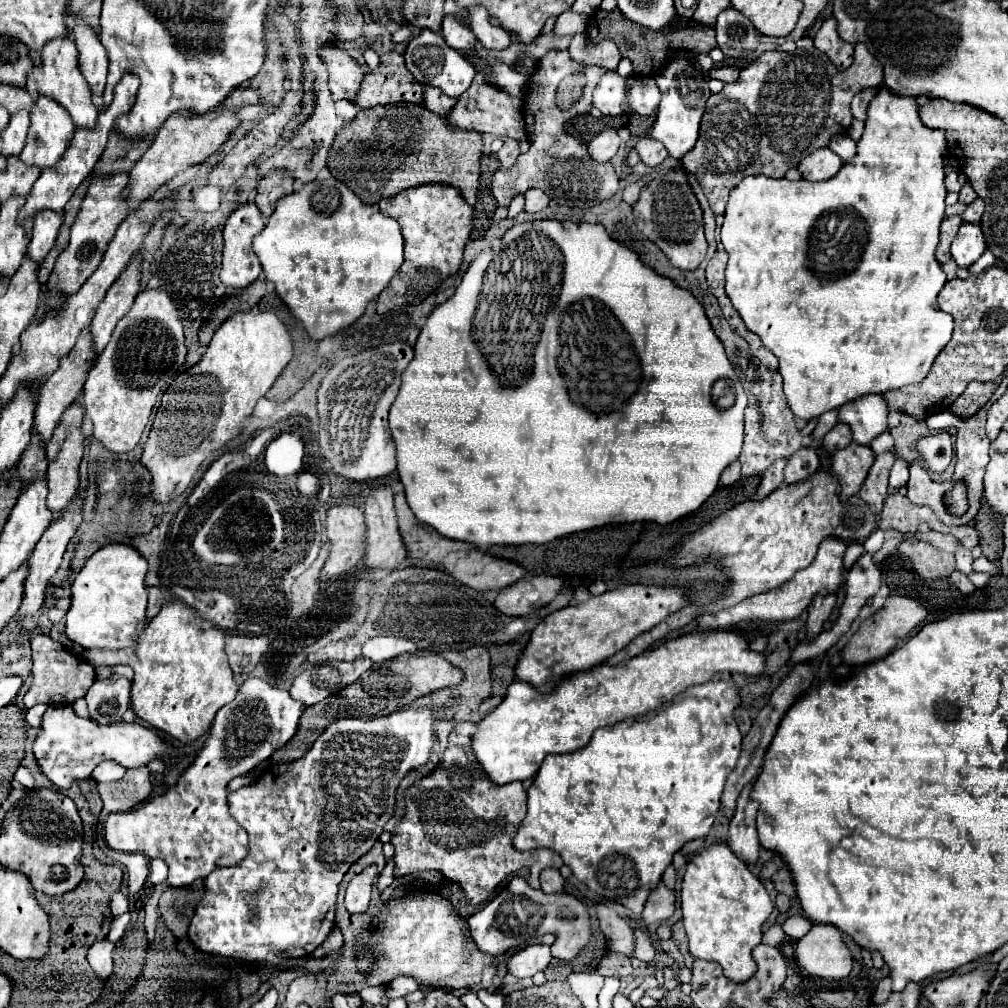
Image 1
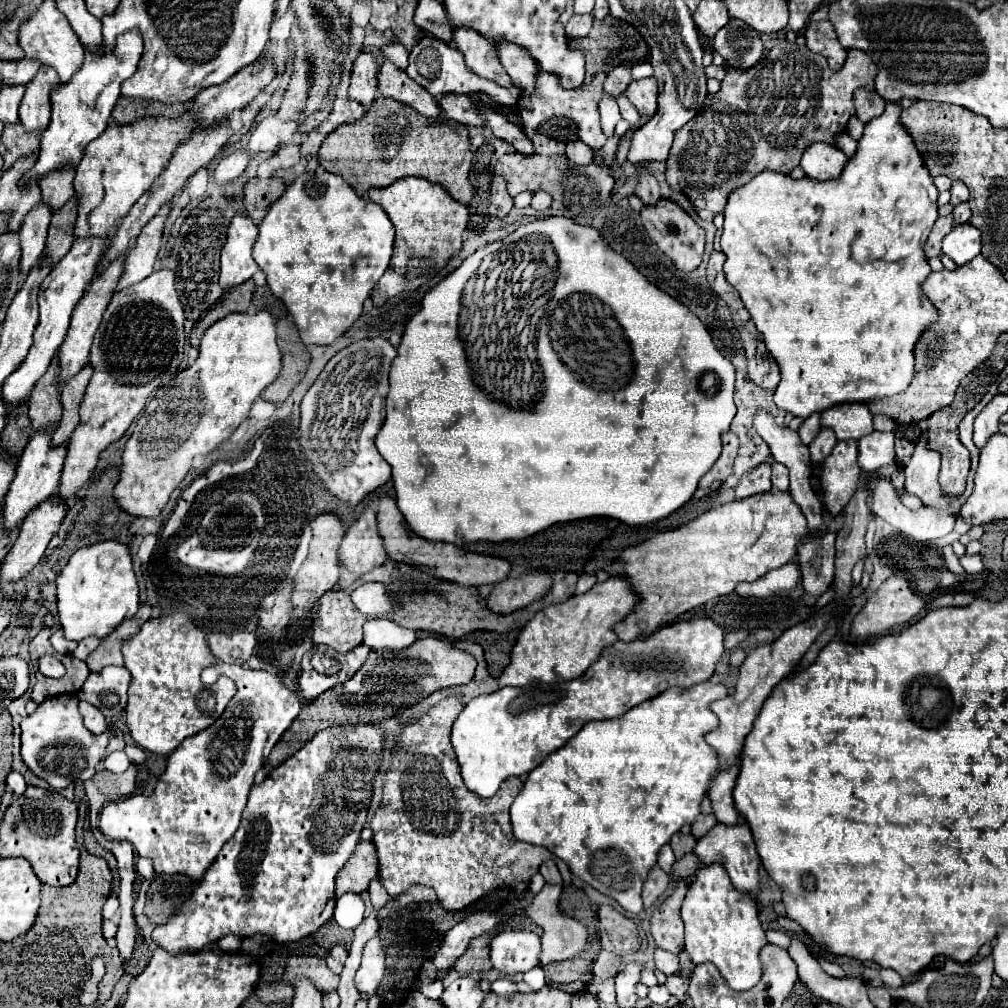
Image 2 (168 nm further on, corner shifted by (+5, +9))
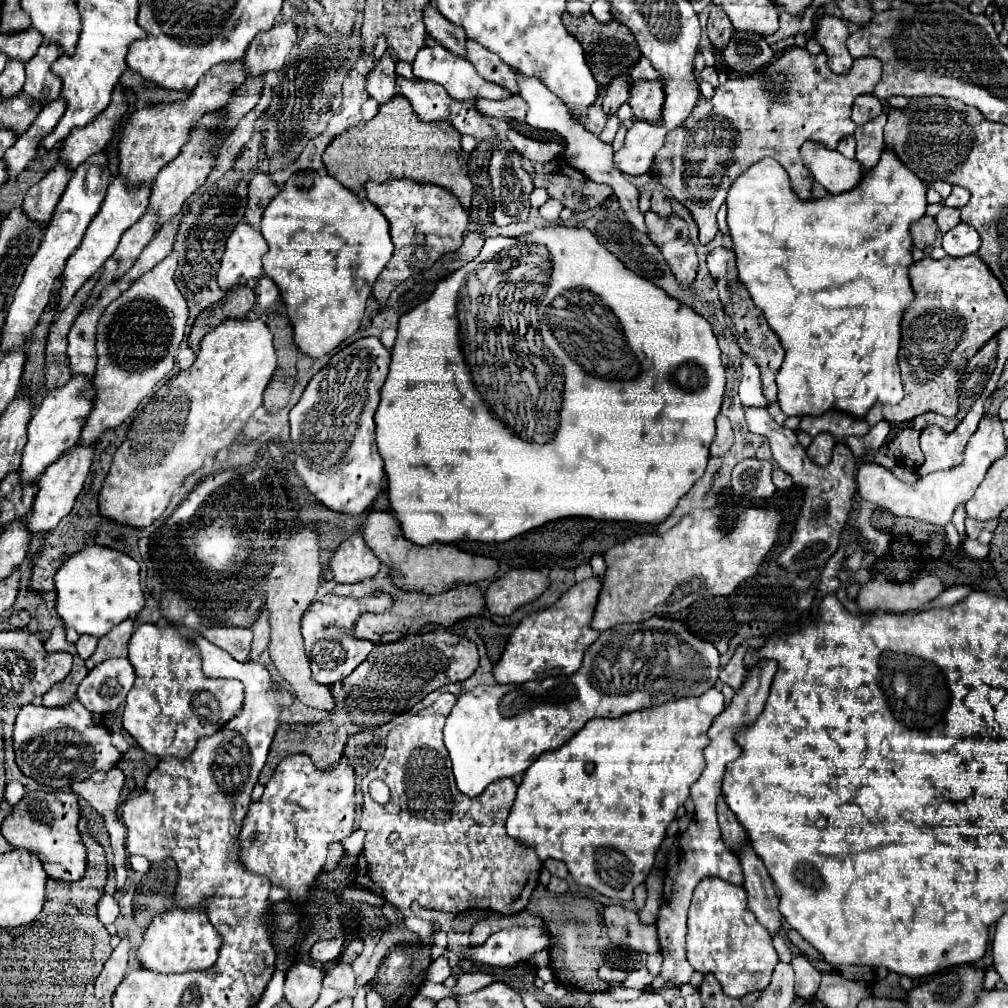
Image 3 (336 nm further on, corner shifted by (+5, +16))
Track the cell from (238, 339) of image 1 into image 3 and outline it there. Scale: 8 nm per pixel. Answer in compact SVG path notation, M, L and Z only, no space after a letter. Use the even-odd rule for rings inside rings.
M227 320L219 324L201 340L201 350L189 370L179 372L173 380L157 388L155 396L133 418L125 442L113 456L111 470L99 492L99 514L117 524L147 528L167 508L173 490L177 490L187 476L199 470L205 458L215 458L219 450L233 444L241 434L249 416L263 404L263 390L267 388L277 366L273 336L263 320Z

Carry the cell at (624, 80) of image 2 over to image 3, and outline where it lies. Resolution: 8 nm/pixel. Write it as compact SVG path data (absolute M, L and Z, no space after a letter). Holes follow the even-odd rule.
M617 78L609 84L607 94L603 98L603 112L605 116L617 114L619 106L629 100L629 82L625 78Z

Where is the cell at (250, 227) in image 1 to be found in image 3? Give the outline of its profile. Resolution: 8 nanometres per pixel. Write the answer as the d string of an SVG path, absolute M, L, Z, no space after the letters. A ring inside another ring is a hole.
M237 224L227 238L227 248L217 274L219 288L227 292L231 286L247 284L251 278L263 276L261 258L267 252L267 242L259 230L249 224Z

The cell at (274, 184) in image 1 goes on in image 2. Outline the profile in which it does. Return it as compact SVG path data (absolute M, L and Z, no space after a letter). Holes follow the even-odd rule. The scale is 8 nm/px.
M253 177L245 185L245 207L247 215L259 225L261 219L265 217L267 209L283 195L285 183L279 177L269 177L269 179L259 179Z

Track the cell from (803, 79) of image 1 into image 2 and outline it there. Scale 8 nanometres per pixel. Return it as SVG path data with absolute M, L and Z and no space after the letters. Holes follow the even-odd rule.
M787 39L781 41L771 51L767 51L765 57L751 69L729 69L721 81L721 89L713 95L709 93L695 119L677 131L667 159L667 183L675 189L681 189L691 199L701 219L711 221L717 213L723 211L729 191L749 183L757 173L765 169L789 173L799 165L803 151L811 143L835 143L835 135L845 129L849 117L855 113L853 91L857 87L873 89L875 75L877 65L865 51L849 49L845 65L839 71L831 71L825 57L809 51L805 45L799 47ZM811 109L815 109L815 113L807 123L807 111Z

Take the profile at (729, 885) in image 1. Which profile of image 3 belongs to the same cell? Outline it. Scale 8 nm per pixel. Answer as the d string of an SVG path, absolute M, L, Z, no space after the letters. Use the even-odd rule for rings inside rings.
M705 878L695 888L689 908L687 960L695 972L713 974L723 992L731 998L743 998L749 992L765 990L779 964L771 936L747 908L745 890L717 878Z

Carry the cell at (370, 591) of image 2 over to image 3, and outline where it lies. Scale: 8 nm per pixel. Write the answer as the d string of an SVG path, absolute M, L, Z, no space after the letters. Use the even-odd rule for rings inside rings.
M325 594L317 598L301 620L301 632L303 632L303 644L309 654L311 662L311 674L319 684L335 684L341 682L345 676L349 676L373 650L373 642L359 640L353 636L351 628L343 624L343 620L357 620L363 612L383 612L393 605L391 596L367 596L367 598L343 598Z

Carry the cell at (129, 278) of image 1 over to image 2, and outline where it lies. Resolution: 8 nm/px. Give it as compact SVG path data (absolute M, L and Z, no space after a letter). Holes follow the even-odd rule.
M169 205L161 207L161 211L143 227L135 245L127 251L123 275L117 281L115 293L119 293L125 287L131 287L135 283L141 283L147 275L153 273L155 257L161 247L161 233L163 233L163 223L165 223L167 213L169 213Z

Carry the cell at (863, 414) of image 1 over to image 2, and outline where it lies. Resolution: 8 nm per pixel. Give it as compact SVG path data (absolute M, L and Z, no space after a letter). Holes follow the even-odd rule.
M841 403L821 413L821 427L831 427L839 441L861 439L873 431L867 403Z

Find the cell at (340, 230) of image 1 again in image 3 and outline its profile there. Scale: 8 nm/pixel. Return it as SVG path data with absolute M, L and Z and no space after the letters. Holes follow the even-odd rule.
M307 170L293 174L285 188L265 208L261 234L269 244L269 252L263 256L263 270L281 292L287 316L293 324L297 348L311 358L333 352L343 340L359 330L373 284L393 254L387 218L367 198L361 202L329 174Z

